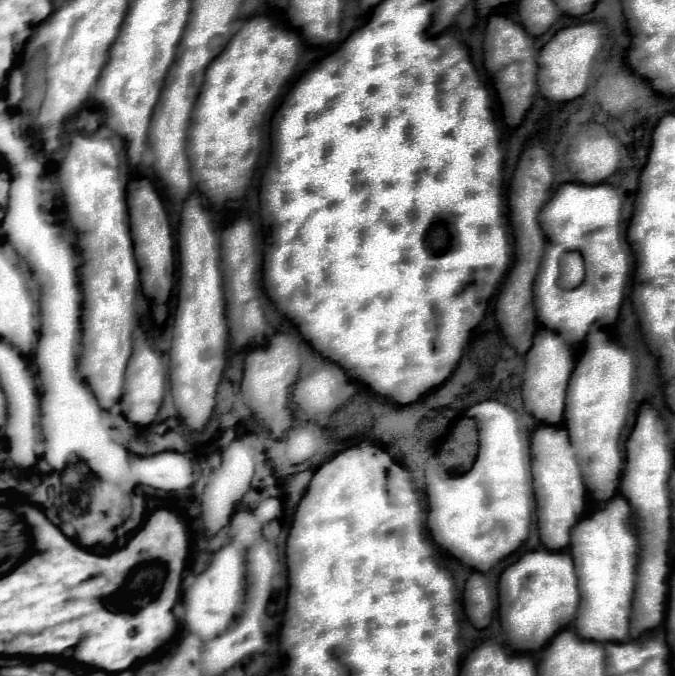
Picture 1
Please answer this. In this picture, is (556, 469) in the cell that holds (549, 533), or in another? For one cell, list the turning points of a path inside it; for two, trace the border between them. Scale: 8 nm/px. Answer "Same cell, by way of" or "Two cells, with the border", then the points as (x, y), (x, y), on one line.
Same cell, by way of (553, 501)

